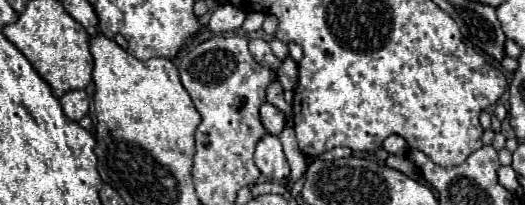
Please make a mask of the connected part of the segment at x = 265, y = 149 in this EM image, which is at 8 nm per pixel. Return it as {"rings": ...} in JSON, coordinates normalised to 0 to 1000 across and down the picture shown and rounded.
{"rings":[[[507,654],[491,693],[484,790],[495,820],[495,839],[518,888],[541,888],[552,859],[552,810],[537,741],[537,702],[533,702],[530,663]]]}

